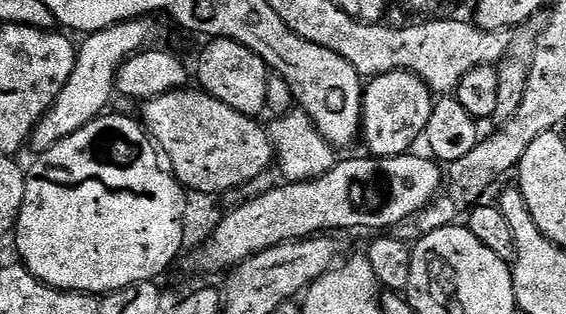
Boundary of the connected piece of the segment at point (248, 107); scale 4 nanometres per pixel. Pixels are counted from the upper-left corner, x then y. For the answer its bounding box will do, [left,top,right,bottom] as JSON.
[199,39,269,117]

